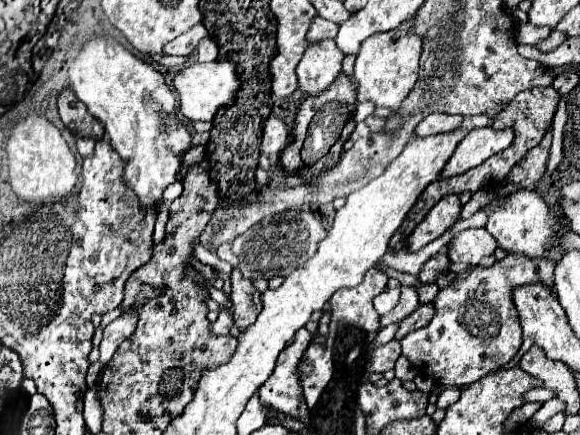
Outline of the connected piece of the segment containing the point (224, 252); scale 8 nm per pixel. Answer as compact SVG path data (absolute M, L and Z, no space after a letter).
M223 243L217 250L217 255L220 259L228 262L233 267L237 267L238 258L234 255L230 243Z

